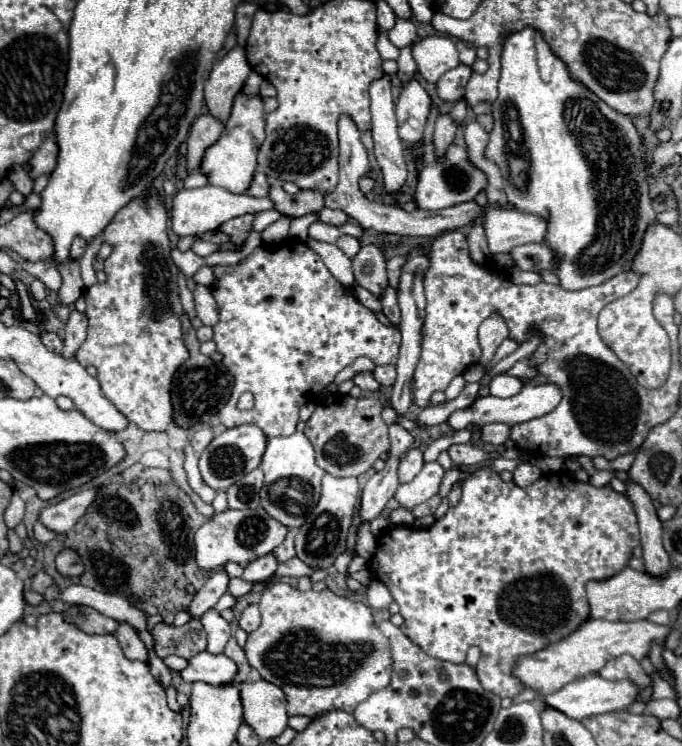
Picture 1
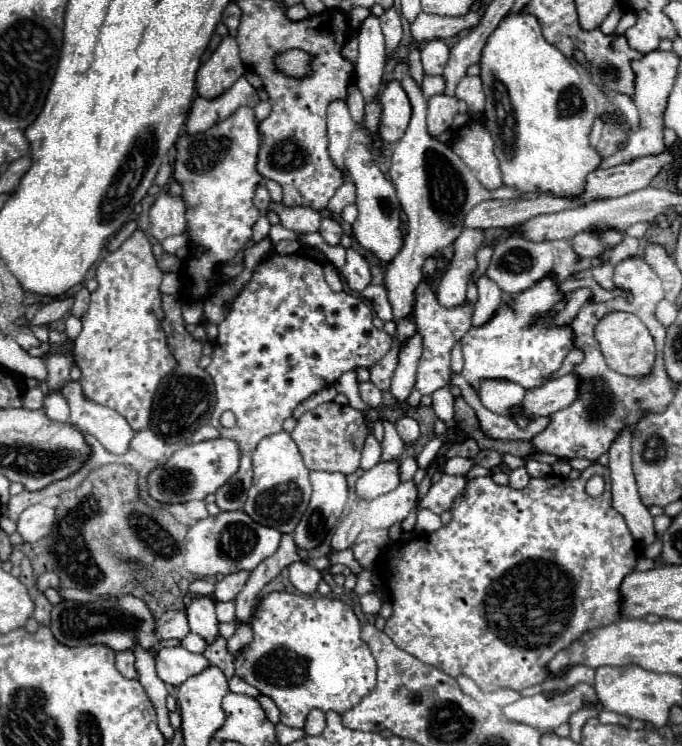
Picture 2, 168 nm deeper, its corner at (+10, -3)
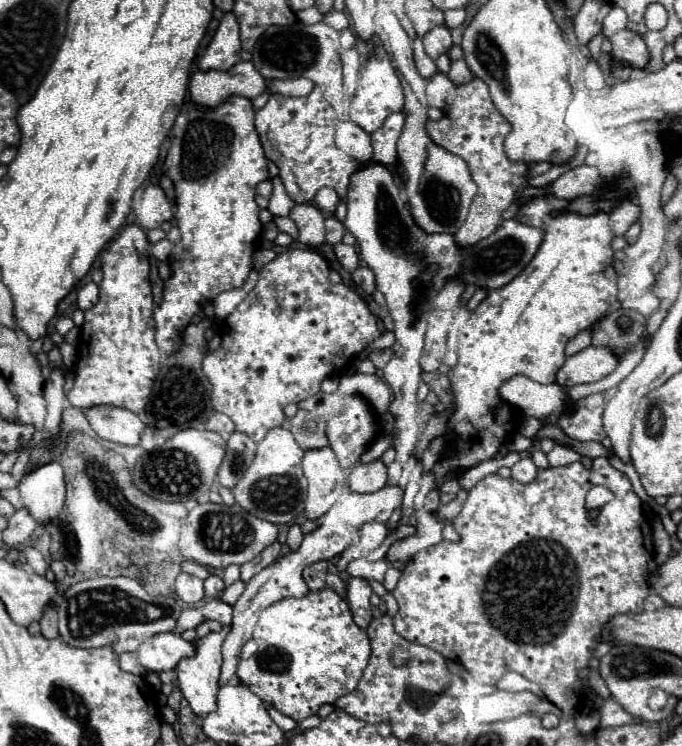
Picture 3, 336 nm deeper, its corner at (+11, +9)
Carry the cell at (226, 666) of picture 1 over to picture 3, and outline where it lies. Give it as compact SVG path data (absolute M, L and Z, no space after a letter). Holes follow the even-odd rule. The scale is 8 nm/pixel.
M165 632L145 640L145 644L141 644L141 648L135 654L143 668L153 672L163 672L163 670L173 670L181 658L193 656L195 646L173 632Z

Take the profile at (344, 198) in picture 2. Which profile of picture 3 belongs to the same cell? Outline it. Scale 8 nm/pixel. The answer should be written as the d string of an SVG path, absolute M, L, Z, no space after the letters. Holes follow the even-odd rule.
M321 188L315 196L315 206L321 208L325 214L333 214L339 204L339 196L333 188Z

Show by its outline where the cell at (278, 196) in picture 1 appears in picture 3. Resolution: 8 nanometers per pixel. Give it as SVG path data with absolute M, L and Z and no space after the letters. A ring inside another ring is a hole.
M295 204L291 208L289 218L297 224L299 236L297 240L305 246L321 246L325 242L325 214L317 210L313 204Z

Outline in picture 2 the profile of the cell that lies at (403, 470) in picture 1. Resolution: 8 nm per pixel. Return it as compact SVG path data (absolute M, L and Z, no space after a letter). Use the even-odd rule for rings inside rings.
M378 462L374 468L366 470L356 480L356 494L360 498L376 498L390 490L394 490L400 484L400 462Z

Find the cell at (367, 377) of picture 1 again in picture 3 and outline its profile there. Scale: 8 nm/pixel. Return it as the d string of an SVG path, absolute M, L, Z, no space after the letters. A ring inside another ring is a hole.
M345 374L339 382L339 394L361 394L377 414L389 412L391 390L379 374Z

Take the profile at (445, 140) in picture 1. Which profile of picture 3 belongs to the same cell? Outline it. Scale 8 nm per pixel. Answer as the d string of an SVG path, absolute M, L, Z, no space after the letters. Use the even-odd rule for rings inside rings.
M435 74L435 76L429 80L429 84L427 84L429 104L435 106L435 108L445 108L445 106L451 102L453 90L455 90L455 86L449 82L447 76Z

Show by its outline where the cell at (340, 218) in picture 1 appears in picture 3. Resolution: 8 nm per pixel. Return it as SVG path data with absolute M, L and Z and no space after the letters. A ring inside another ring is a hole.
M329 216L329 218L325 218L325 228L327 228L327 244L331 244L331 246L339 244L345 234L345 226L337 218Z

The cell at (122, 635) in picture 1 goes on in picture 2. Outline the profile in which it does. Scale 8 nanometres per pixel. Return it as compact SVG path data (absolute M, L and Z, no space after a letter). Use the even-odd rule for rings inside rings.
M116 652L116 668L126 678L138 678L136 668L134 668L134 654L132 652Z

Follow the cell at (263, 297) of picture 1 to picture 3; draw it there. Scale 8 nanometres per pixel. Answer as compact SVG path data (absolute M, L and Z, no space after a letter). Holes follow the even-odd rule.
M301 248L287 250L259 270L257 286L235 312L227 316L221 346L203 360L203 372L213 386L213 408L227 414L239 432L261 442L271 428L281 426L285 420L283 408L289 402L299 404L301 400L315 396L323 378L335 376L335 370L343 370L347 360L361 354L379 336L377 318L369 312L361 296L345 284L329 282L329 266L321 254Z

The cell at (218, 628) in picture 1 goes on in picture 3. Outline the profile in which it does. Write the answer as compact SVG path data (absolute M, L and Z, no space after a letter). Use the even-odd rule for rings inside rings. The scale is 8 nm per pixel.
M181 572L177 576L177 584L175 586L177 586L177 596L187 604L195 604L195 602L203 600L203 596L205 596L203 580L199 580L197 576Z

